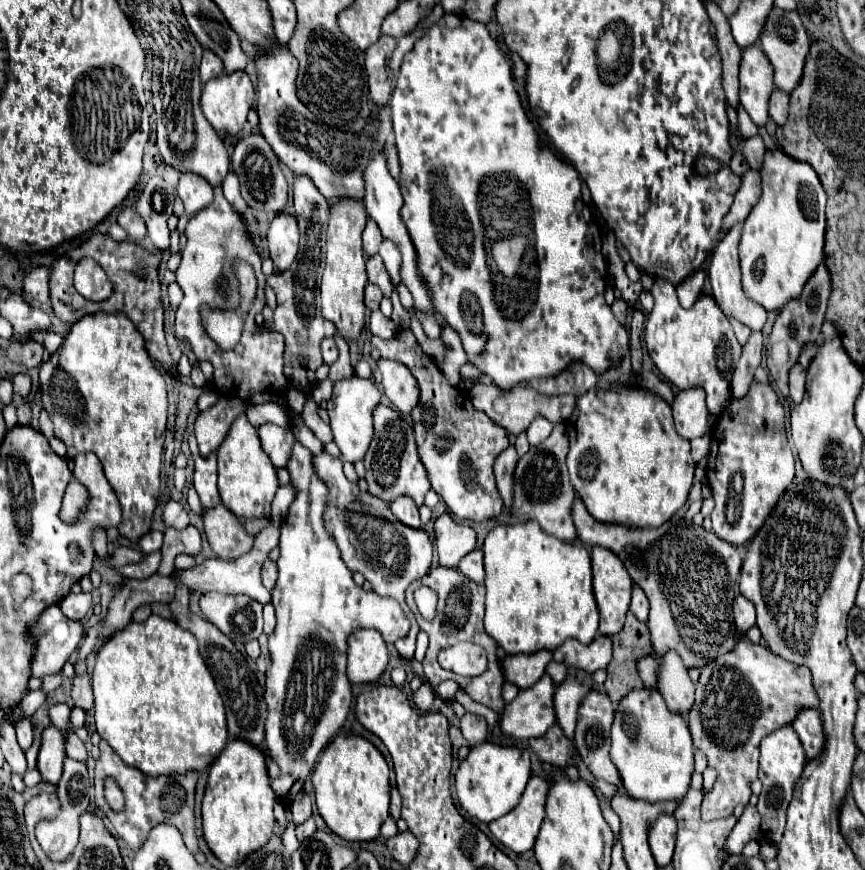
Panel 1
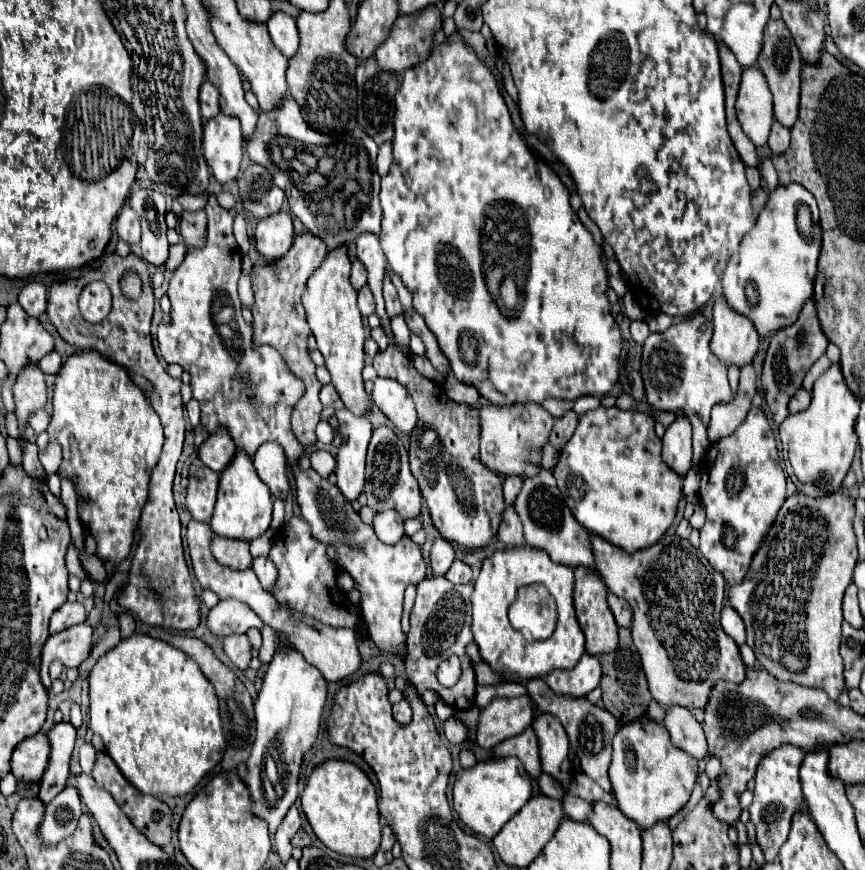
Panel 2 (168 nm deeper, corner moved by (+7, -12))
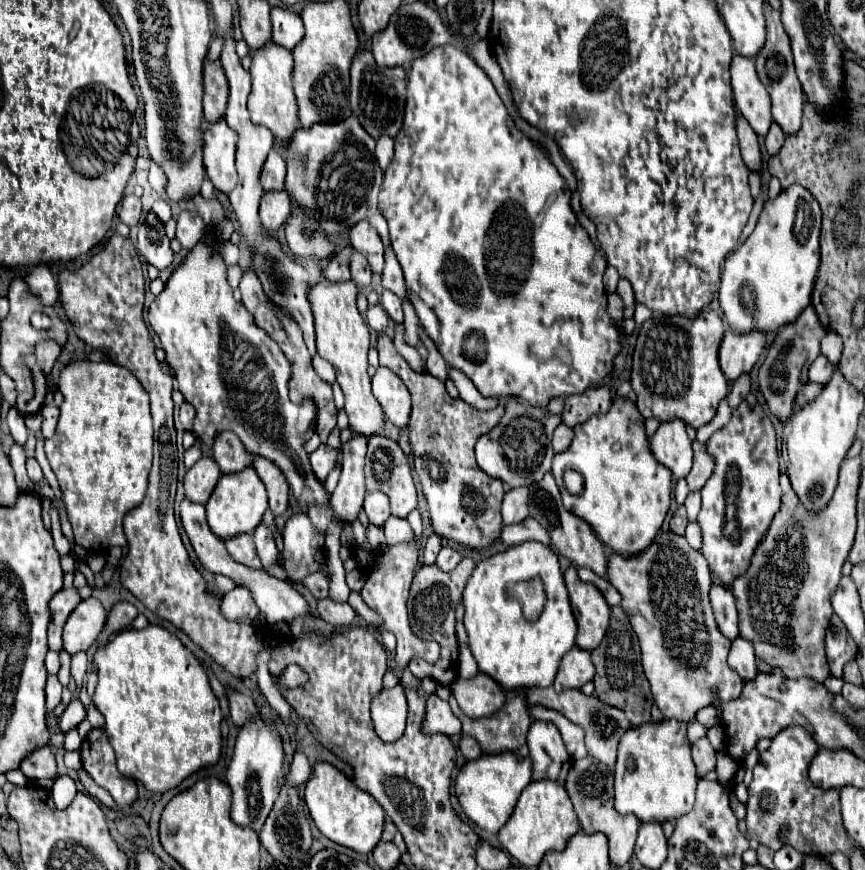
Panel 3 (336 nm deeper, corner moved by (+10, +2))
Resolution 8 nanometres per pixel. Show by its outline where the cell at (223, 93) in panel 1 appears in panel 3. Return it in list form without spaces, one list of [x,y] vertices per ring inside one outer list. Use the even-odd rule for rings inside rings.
[[[219,118],[209,124],[203,134],[203,160],[207,174],[219,192],[229,194],[237,182],[235,170],[235,152],[237,152],[237,132]]]

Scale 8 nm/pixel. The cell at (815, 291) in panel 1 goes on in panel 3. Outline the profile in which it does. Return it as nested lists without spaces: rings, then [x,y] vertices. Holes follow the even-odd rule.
[[[809,304],[795,322],[789,322],[779,328],[771,348],[767,350],[765,362],[759,368],[759,388],[767,400],[771,414],[775,414],[781,422],[785,422],[793,412],[795,394],[805,384],[805,372],[809,364],[815,360],[815,356],[819,354],[819,342],[823,334],[825,334],[825,328],[821,326],[813,306]]]

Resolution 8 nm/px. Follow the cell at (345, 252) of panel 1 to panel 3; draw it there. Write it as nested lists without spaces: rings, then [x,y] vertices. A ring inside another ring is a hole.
[[[319,278],[317,284],[309,288],[309,304],[315,318],[317,332],[317,352],[337,372],[337,382],[345,394],[345,412],[349,416],[349,426],[353,432],[371,436],[377,434],[383,426],[383,410],[371,392],[371,378],[367,374],[367,350],[369,350],[369,328],[357,310],[357,286],[347,282],[329,282]]]

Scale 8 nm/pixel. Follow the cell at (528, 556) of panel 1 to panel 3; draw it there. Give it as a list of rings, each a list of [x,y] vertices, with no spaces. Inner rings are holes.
[[[523,542],[481,560],[467,580],[463,606],[469,648],[481,672],[497,680],[505,692],[553,684],[563,654],[575,646],[577,620],[569,608],[559,558],[549,546],[541,542]],[[535,576],[539,576],[547,586],[547,608],[537,622],[527,622],[519,604],[515,600],[507,600],[505,586],[509,582],[525,582]]]

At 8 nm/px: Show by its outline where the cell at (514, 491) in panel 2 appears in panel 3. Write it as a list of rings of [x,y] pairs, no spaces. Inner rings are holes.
[[[511,488],[503,500],[503,522],[513,524],[519,520],[525,520],[529,516],[527,500],[529,500],[527,488]]]

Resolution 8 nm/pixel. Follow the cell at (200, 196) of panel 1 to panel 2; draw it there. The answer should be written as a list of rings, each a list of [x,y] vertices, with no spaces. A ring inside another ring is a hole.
[[[182,212],[180,218],[180,236],[184,238],[186,248],[202,248],[206,238],[206,214],[198,212]]]

